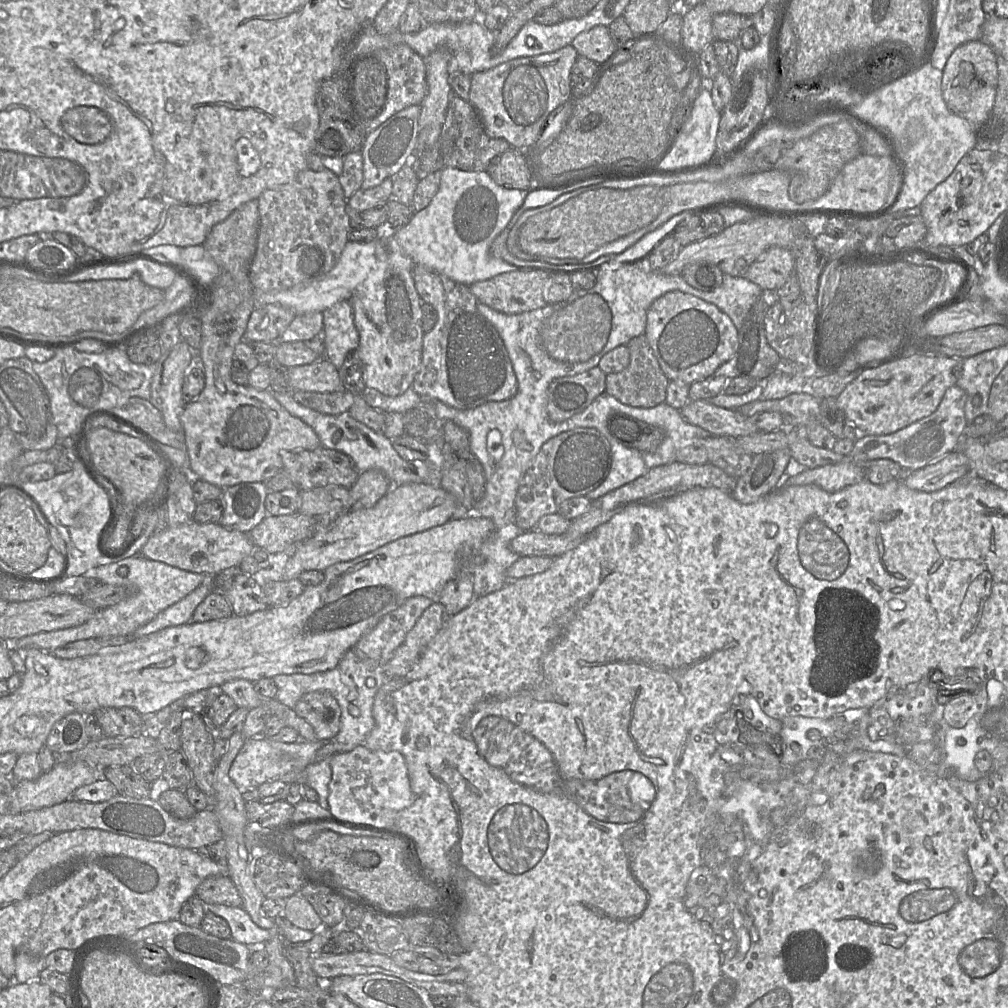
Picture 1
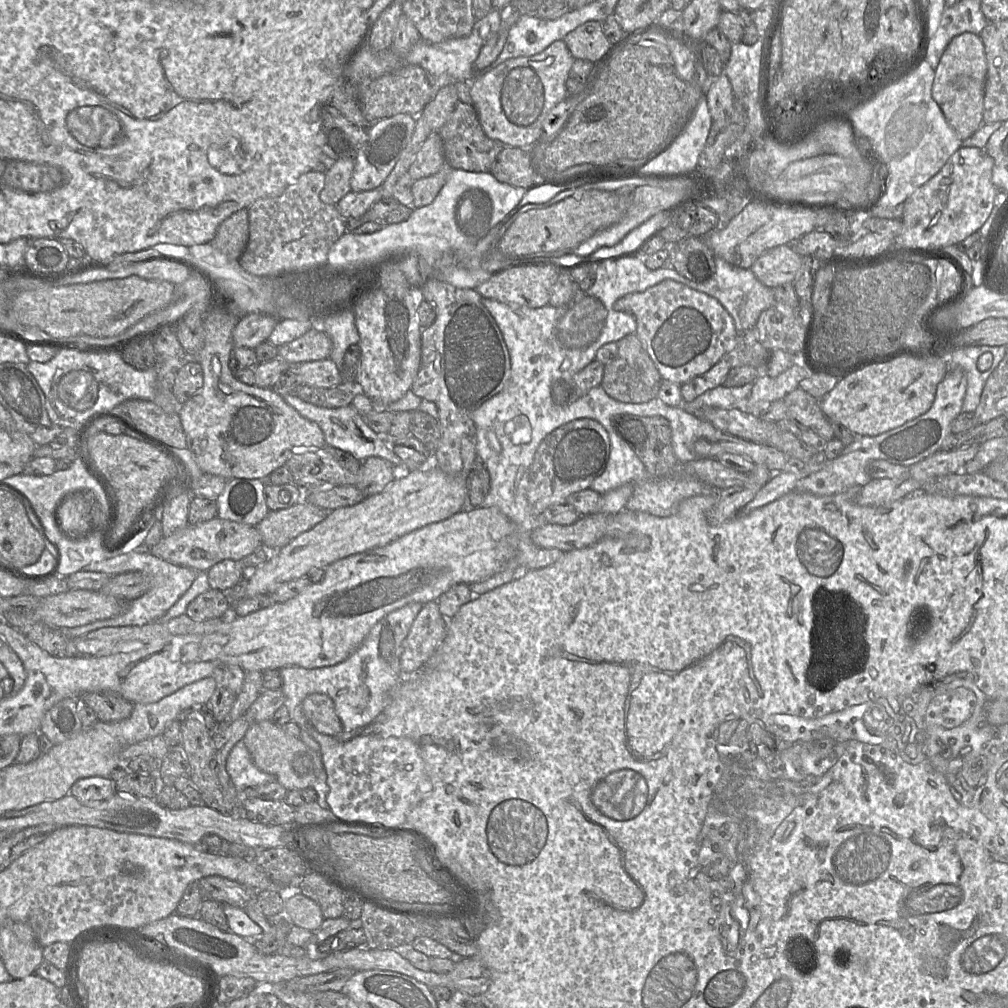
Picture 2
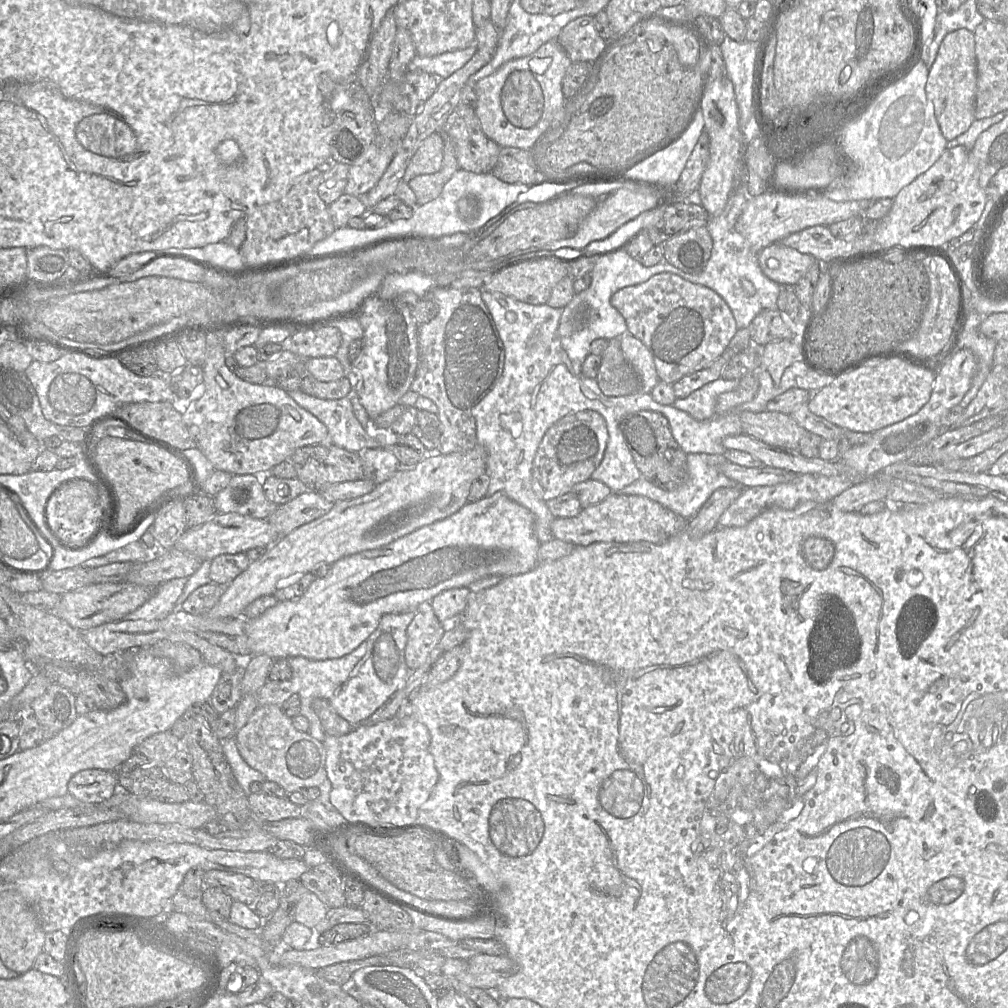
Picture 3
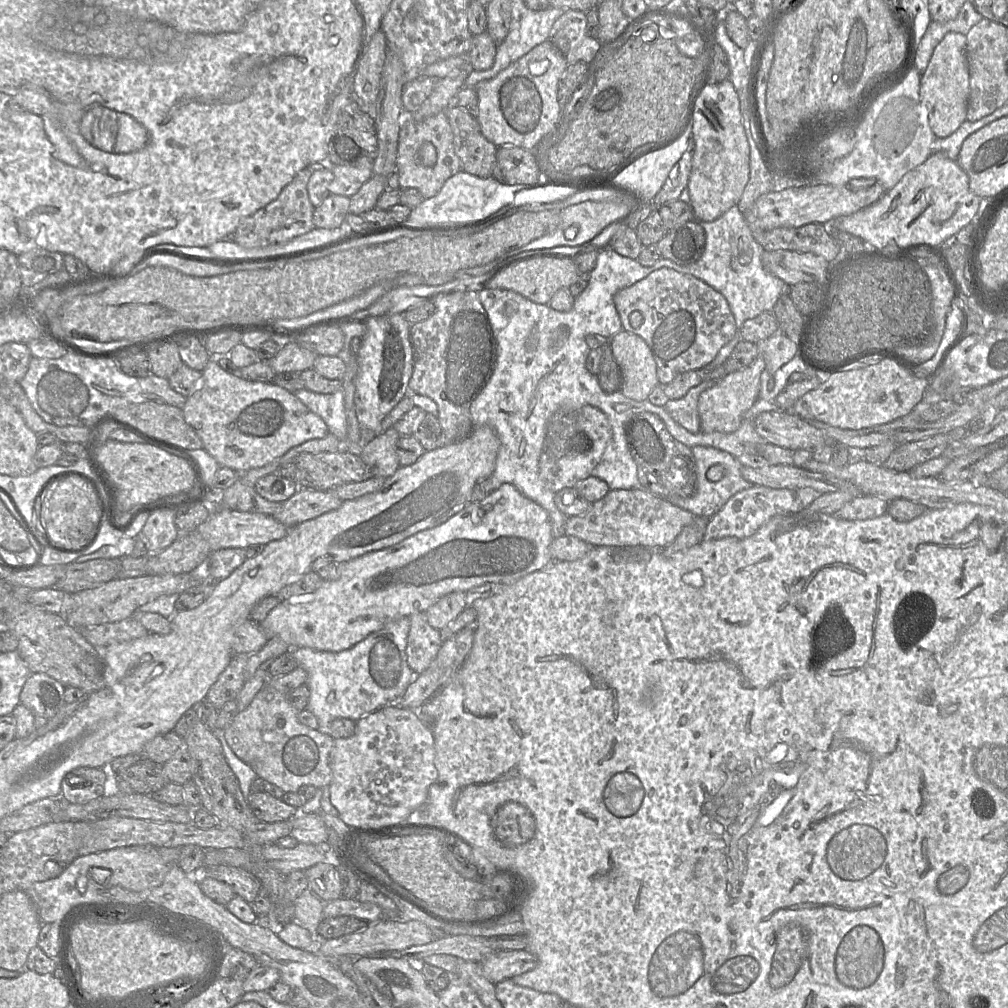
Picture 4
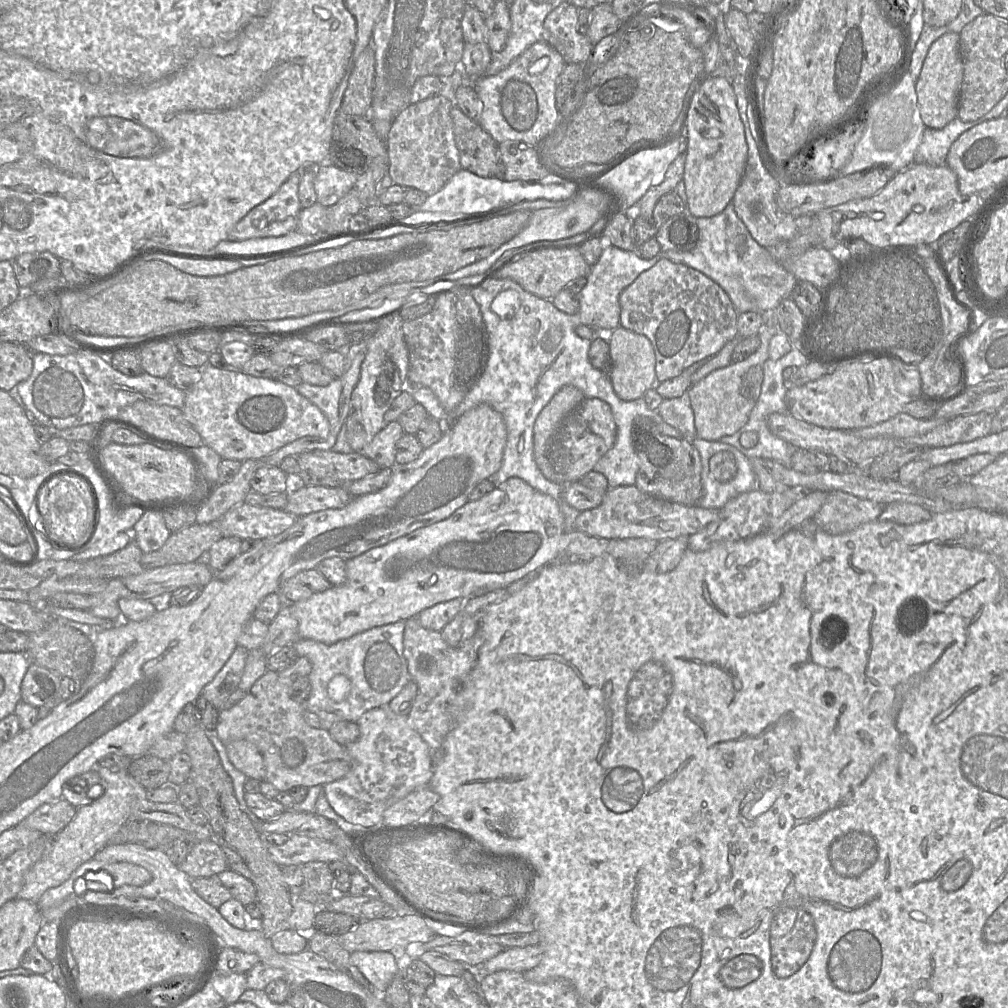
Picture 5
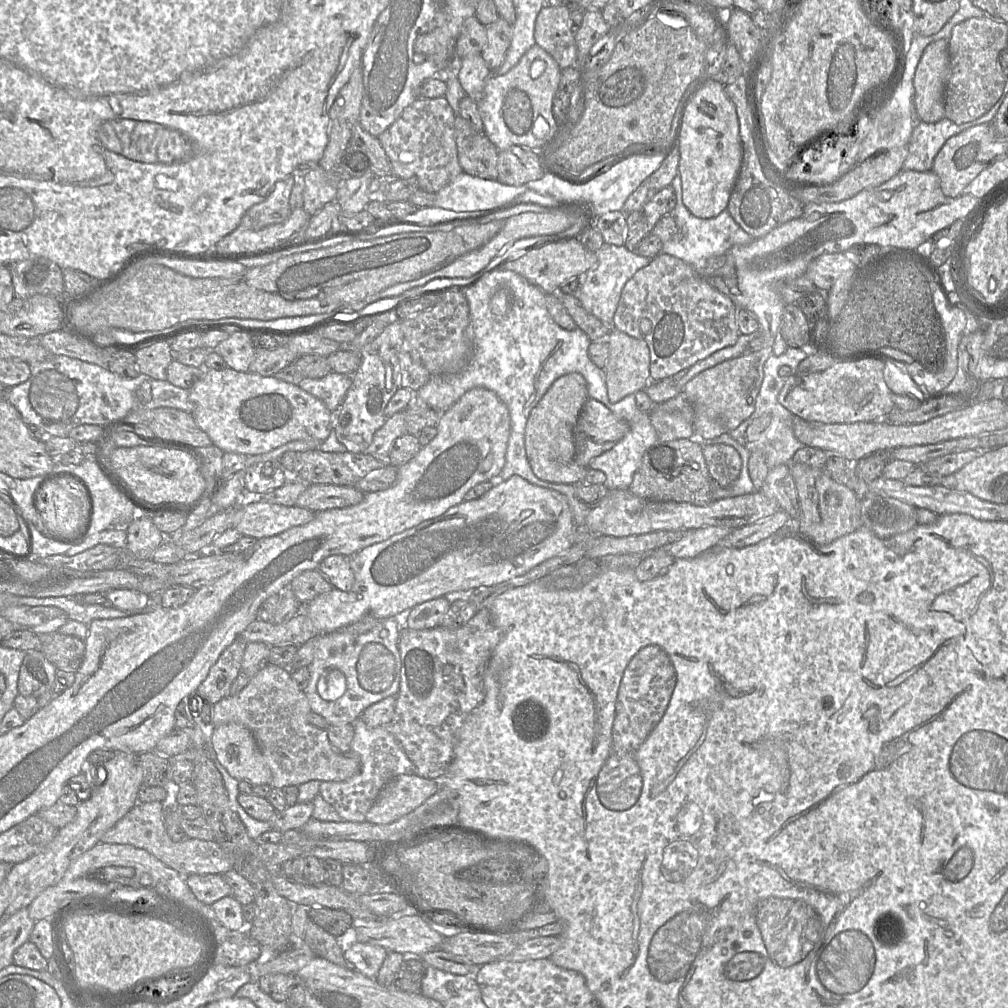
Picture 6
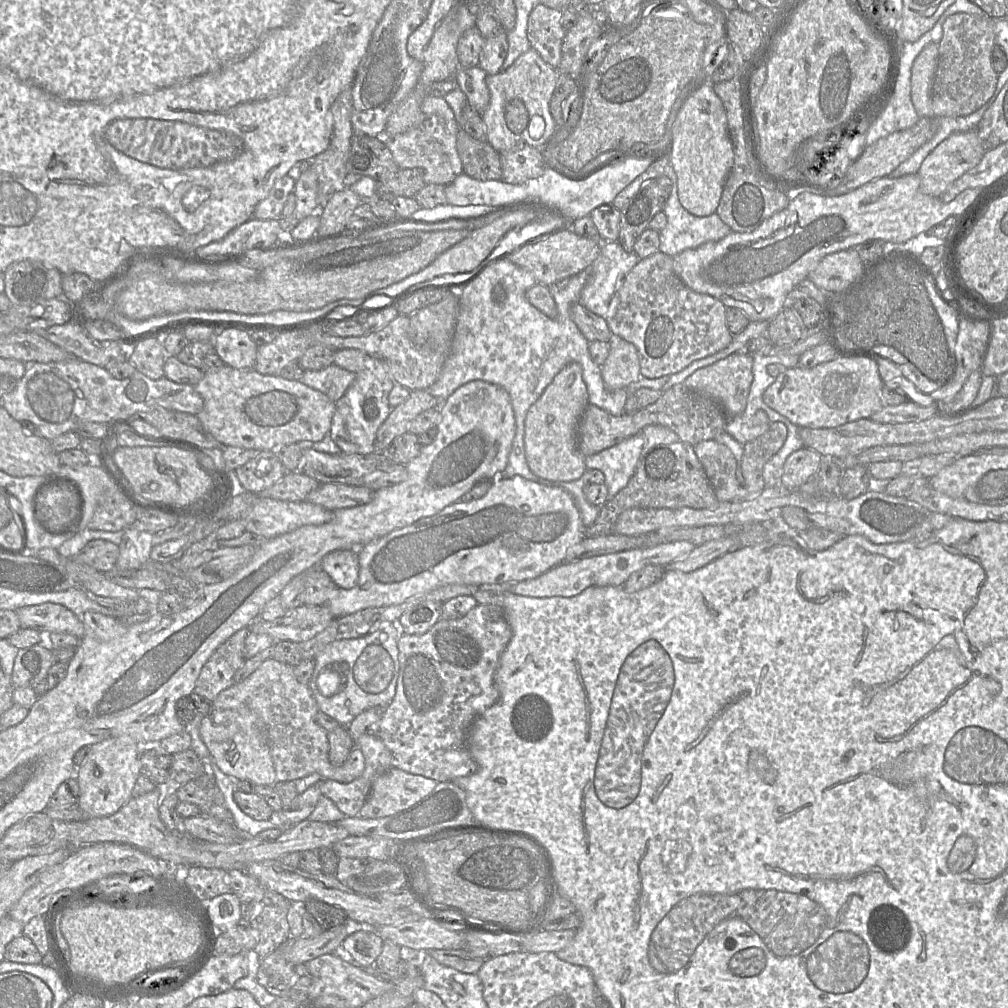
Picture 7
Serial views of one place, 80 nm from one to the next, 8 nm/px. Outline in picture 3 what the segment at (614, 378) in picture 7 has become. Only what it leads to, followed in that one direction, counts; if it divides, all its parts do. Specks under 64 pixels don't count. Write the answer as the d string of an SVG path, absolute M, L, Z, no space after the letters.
M629 332L620 337L620 342L626 360L640 379L642 392L650 393L661 381L651 353L641 340Z

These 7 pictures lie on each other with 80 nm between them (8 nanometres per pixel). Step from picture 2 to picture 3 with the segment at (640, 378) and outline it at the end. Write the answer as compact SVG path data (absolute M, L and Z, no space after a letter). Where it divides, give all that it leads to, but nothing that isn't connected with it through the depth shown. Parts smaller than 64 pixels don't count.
M620 337L607 339L607 348L602 354L601 366L596 377L602 393L610 397L626 396L636 393L643 393L641 382L629 362L626 360L622 350Z

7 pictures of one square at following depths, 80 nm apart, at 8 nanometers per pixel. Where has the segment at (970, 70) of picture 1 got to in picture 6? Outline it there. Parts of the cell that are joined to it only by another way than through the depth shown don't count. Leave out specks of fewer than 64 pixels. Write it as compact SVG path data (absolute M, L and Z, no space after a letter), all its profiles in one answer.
M940 39L925 48L913 79L914 105L922 122L935 123L945 117L944 90L948 77L948 40Z

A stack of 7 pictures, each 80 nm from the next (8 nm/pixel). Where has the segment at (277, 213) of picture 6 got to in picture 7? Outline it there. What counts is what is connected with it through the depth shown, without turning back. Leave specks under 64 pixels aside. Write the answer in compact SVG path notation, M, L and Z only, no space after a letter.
M284 176L276 181L269 195L254 209L253 218L259 220L279 220L288 196L294 191L296 181Z

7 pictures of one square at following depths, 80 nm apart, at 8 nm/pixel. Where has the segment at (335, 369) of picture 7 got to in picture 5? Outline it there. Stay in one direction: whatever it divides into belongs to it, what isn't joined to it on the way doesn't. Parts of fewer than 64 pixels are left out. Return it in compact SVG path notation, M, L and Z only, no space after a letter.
M334 378L327 386L315 386L303 382L296 389L299 394L311 401L324 413L331 427L338 423L340 396L343 390L340 378Z

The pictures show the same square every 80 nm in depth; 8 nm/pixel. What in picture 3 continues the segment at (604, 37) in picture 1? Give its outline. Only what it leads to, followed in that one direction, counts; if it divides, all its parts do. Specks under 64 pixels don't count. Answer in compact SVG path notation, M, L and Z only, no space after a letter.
M581 16L564 26L557 37L572 63L593 63L601 58L608 42L598 33L593 16Z

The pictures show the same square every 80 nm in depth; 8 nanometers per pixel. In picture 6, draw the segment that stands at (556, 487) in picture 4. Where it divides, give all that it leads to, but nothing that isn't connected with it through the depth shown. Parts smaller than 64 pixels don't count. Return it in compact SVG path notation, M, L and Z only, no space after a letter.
M588 398L573 430L575 461L586 468L592 459L613 448L629 431L629 423L606 407L603 403Z

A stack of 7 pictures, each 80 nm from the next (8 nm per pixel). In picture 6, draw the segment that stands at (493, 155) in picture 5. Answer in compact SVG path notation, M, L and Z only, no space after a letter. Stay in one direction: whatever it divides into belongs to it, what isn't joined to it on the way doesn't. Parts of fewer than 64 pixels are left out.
M459 114L455 117L455 140L463 172L483 179L497 179L499 150L484 132L475 130Z

